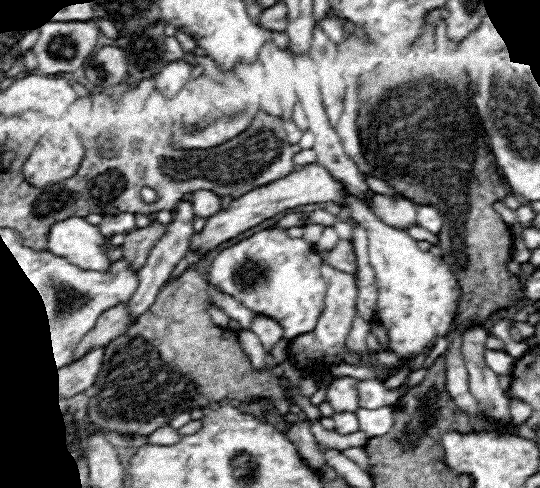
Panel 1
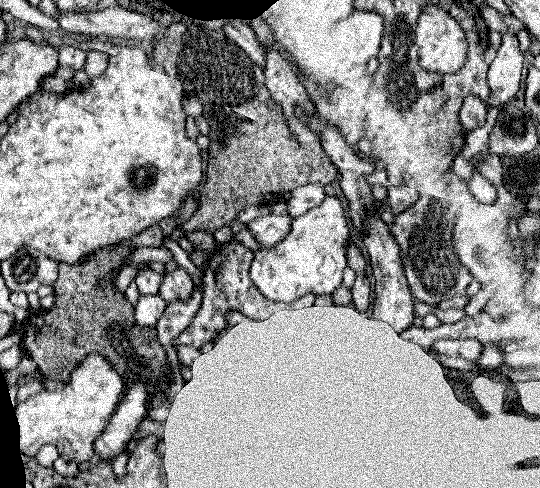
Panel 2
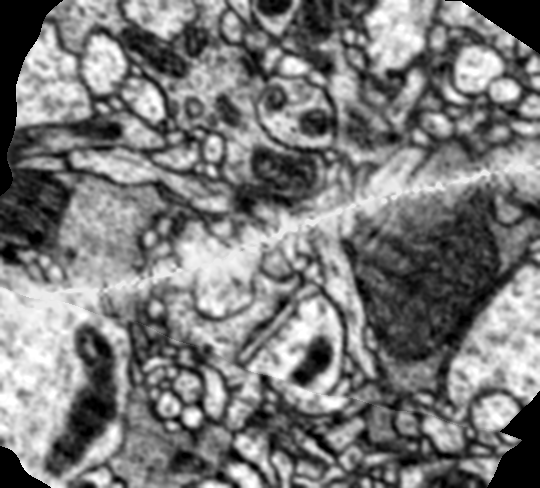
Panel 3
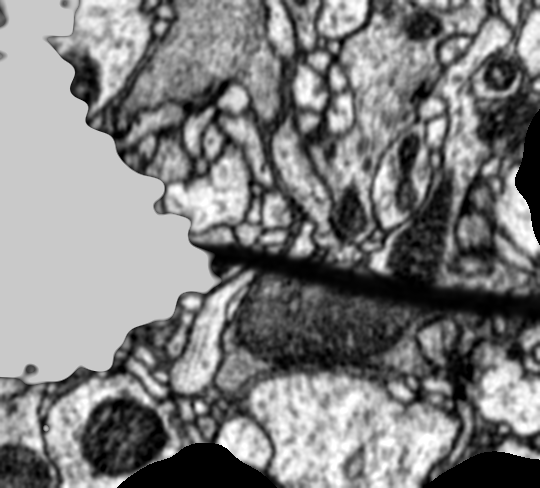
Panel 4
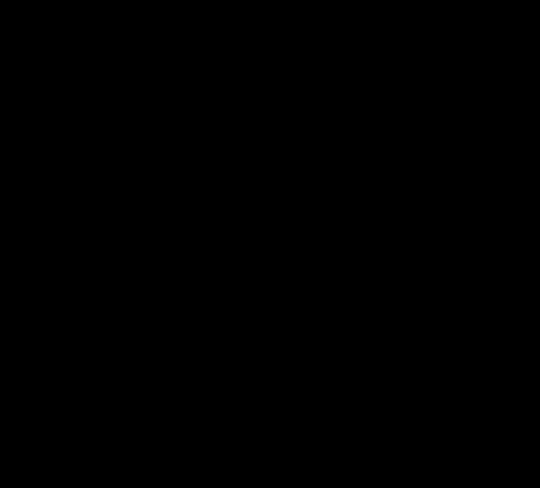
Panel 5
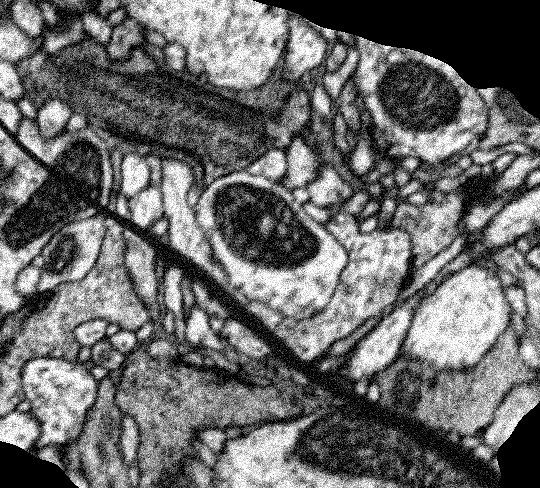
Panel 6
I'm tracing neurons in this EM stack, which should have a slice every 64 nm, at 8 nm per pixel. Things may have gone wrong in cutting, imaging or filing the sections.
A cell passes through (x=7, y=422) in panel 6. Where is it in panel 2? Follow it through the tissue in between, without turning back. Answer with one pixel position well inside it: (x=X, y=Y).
(x=354, y=42)

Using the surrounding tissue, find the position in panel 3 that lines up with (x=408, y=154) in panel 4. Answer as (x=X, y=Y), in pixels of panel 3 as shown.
(x=282, y=103)

